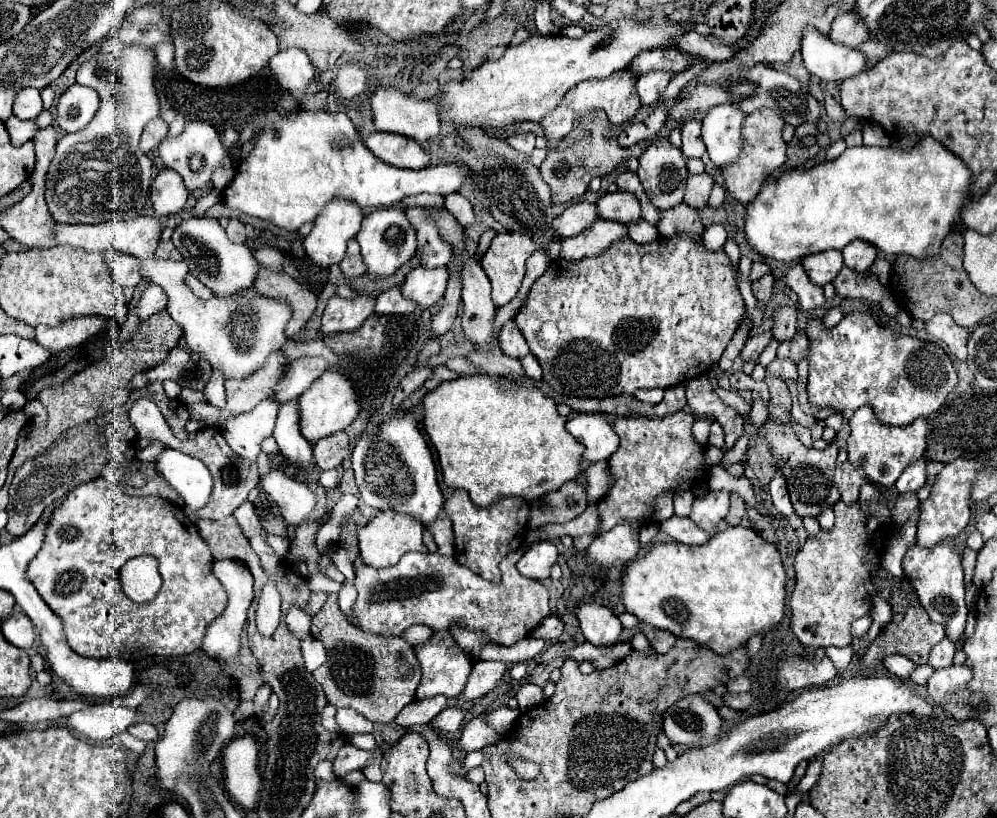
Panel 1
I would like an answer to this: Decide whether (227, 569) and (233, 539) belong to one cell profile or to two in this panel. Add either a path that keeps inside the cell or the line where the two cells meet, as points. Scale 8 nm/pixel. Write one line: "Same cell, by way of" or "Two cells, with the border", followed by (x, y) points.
Two cells, with the border (215, 559), (234, 559), (243, 562), (247, 566), (247, 569), (250, 569), (250, 572), (252, 573), (254, 581), (253, 589), (256, 597)

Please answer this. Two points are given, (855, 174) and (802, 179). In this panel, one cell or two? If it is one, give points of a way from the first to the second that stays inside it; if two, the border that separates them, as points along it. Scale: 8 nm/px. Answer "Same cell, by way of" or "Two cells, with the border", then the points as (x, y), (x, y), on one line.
Same cell, by way of (816, 199)

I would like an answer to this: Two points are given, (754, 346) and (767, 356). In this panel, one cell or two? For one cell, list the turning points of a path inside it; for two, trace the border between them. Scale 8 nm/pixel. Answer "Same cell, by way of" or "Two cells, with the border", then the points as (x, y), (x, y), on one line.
Two cells, with the border (757, 361), (759, 356), (766, 349), (766, 347), (771, 344), (771, 341), (774, 337)

